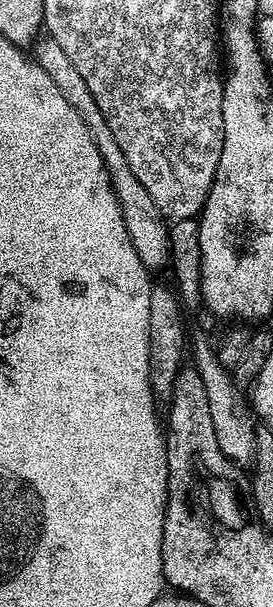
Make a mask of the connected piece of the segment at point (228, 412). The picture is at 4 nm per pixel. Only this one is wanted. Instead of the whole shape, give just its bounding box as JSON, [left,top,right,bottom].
[192,329,255,466]

